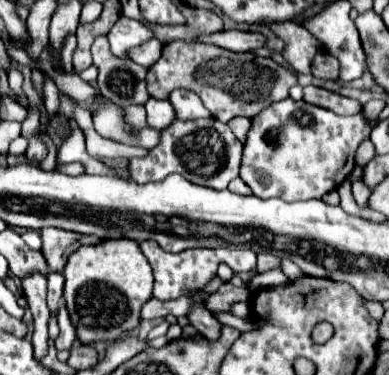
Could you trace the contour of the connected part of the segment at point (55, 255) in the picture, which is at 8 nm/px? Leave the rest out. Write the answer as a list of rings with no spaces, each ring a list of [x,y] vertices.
[[[57,227],[41,229],[43,255],[45,255],[45,261],[49,263],[51,271],[63,271],[67,257],[79,245],[83,245],[81,237],[85,237],[85,235],[79,235],[79,233],[73,233],[73,231],[63,231],[63,229],[57,229]]]

